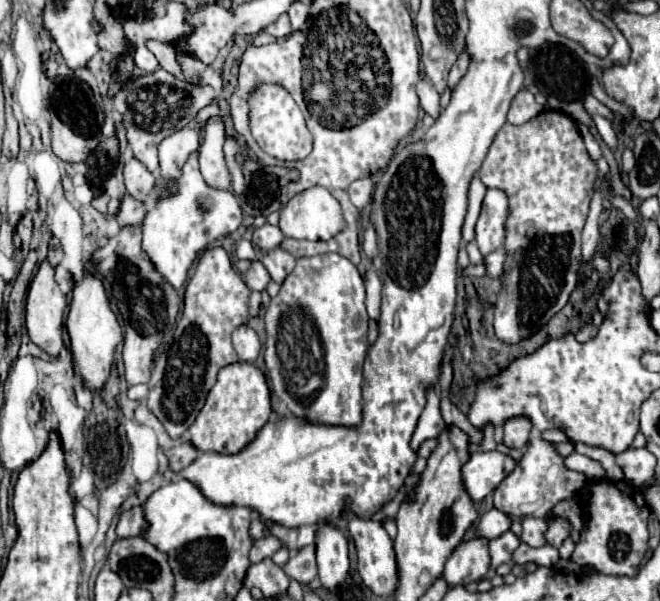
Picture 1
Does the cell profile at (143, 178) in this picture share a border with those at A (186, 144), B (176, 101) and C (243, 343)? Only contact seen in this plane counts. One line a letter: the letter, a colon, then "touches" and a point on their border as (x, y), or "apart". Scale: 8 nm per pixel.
A: touches (155, 183)
B: touches (144, 164)
C: apart

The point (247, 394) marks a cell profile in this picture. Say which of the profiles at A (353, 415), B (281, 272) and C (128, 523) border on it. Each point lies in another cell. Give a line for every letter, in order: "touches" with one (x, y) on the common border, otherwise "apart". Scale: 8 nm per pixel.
A: touches (268, 380)
B: apart
C: apart

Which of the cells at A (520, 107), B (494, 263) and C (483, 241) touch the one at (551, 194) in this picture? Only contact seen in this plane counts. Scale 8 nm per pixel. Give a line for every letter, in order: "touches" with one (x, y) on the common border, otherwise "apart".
A: touches (524, 122)
B: touches (505, 260)
C: touches (508, 208)

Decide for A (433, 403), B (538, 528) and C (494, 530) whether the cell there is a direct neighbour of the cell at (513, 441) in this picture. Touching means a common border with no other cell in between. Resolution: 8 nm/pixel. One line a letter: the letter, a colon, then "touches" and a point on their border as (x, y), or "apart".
A: apart
B: apart
C: apart

